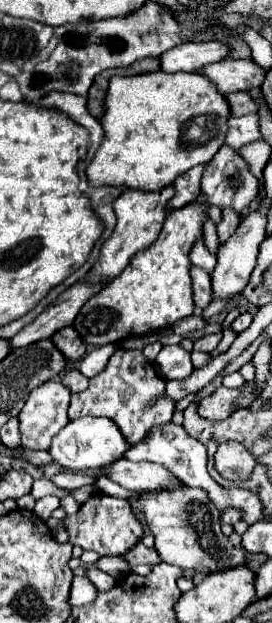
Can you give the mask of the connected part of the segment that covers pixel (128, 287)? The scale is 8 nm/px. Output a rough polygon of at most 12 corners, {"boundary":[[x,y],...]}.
{"boundary":[[201,203],[171,211],[159,239],[81,307],[97,347],[193,315],[189,251]]}

